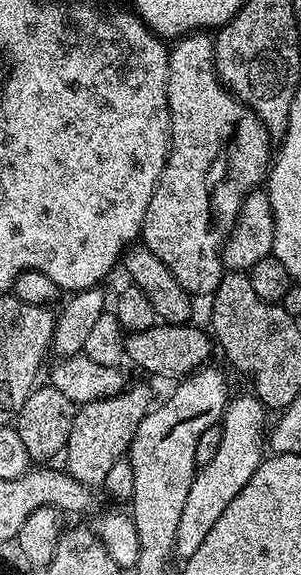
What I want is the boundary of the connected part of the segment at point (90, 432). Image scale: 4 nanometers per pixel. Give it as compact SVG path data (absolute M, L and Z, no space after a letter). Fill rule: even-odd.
M130 384L114 397L104 397L80 406L71 423L71 435L63 454L64 468L70 476L90 487L104 486L111 467L115 467L115 463L128 454L129 445L135 439L135 431L139 431L139 423L143 423L154 405L153 393L147 386Z

